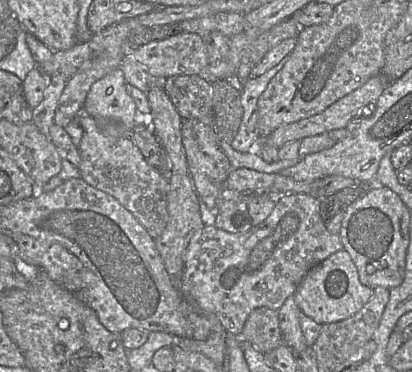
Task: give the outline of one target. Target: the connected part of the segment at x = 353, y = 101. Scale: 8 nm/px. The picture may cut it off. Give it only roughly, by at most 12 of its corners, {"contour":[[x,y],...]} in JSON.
{"contour":[[379,73],[322,113],[282,126],[264,139],[281,148],[346,128],[390,85]]}

